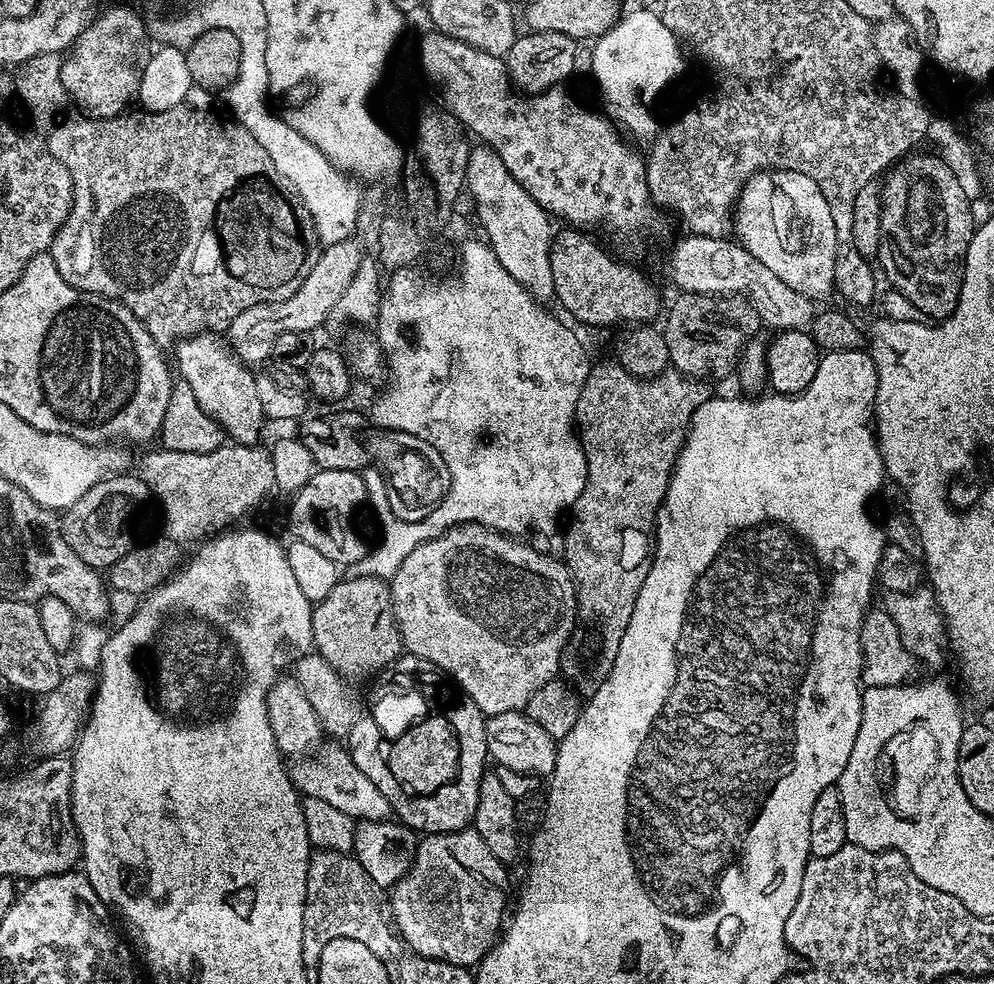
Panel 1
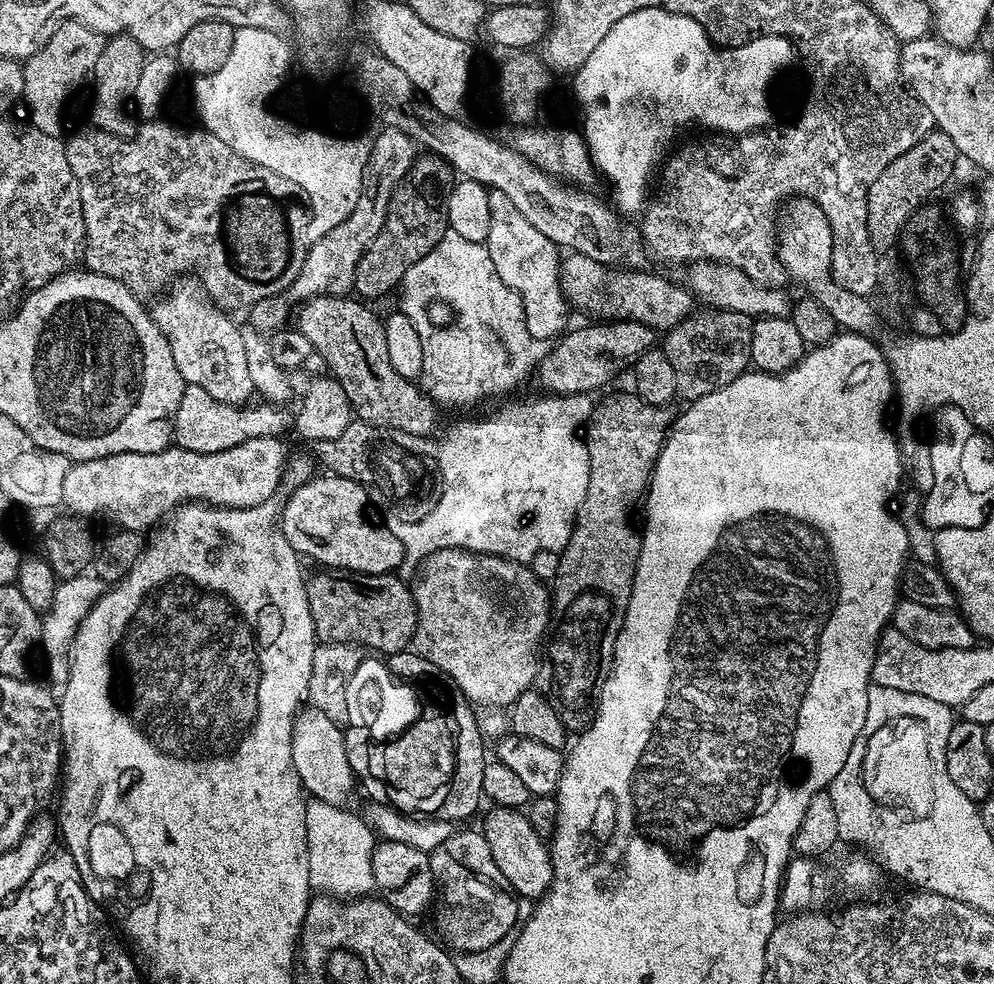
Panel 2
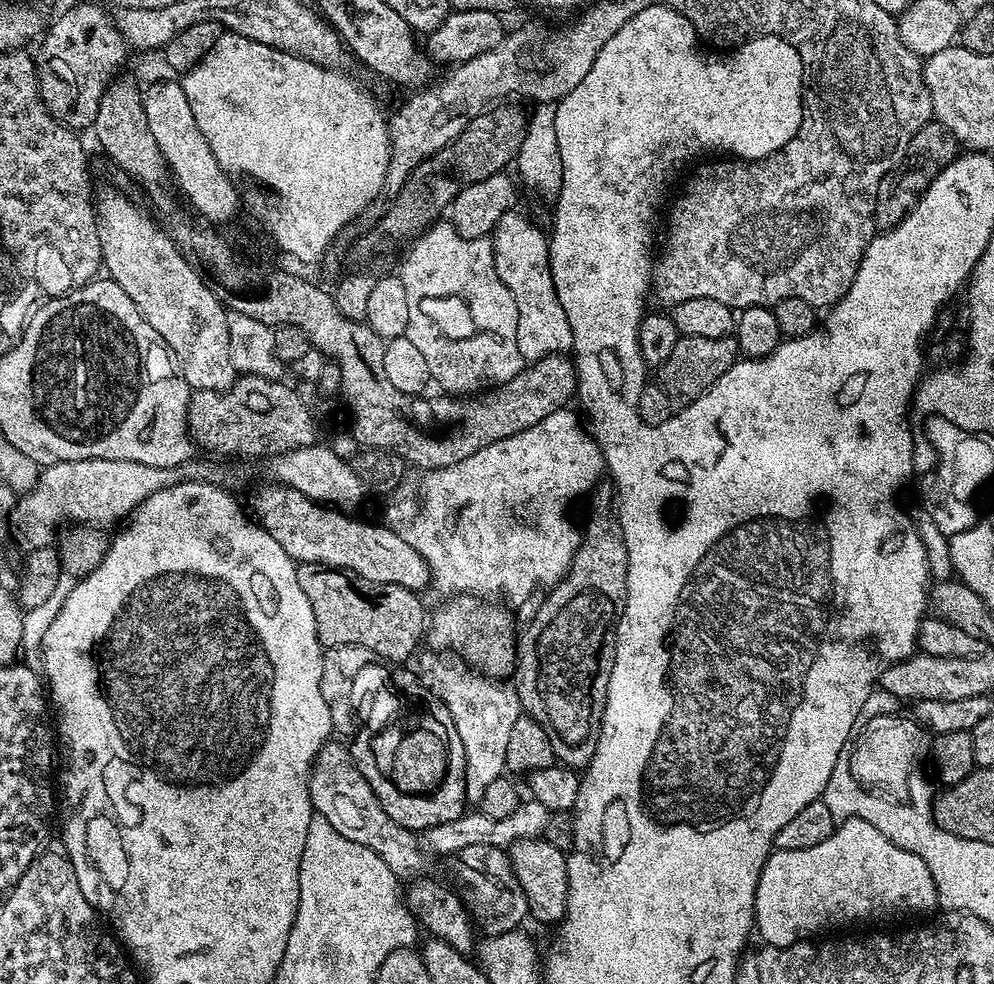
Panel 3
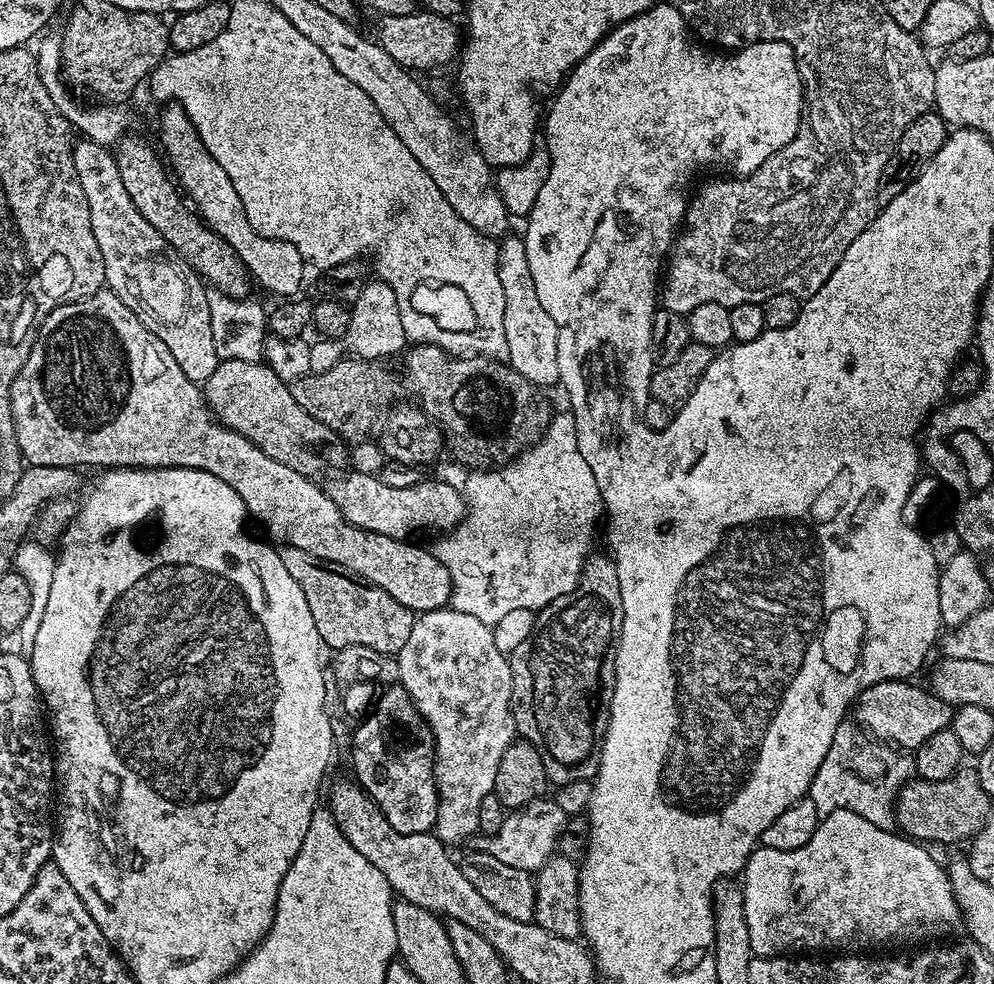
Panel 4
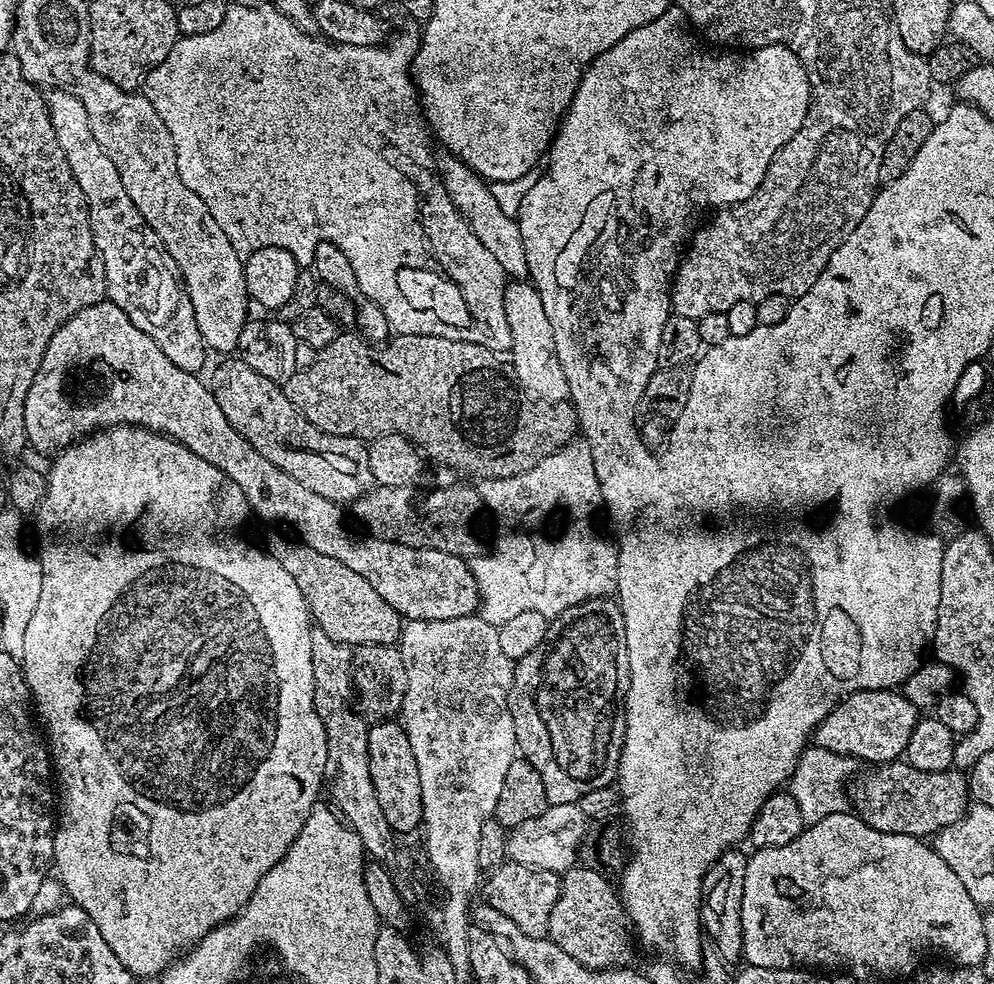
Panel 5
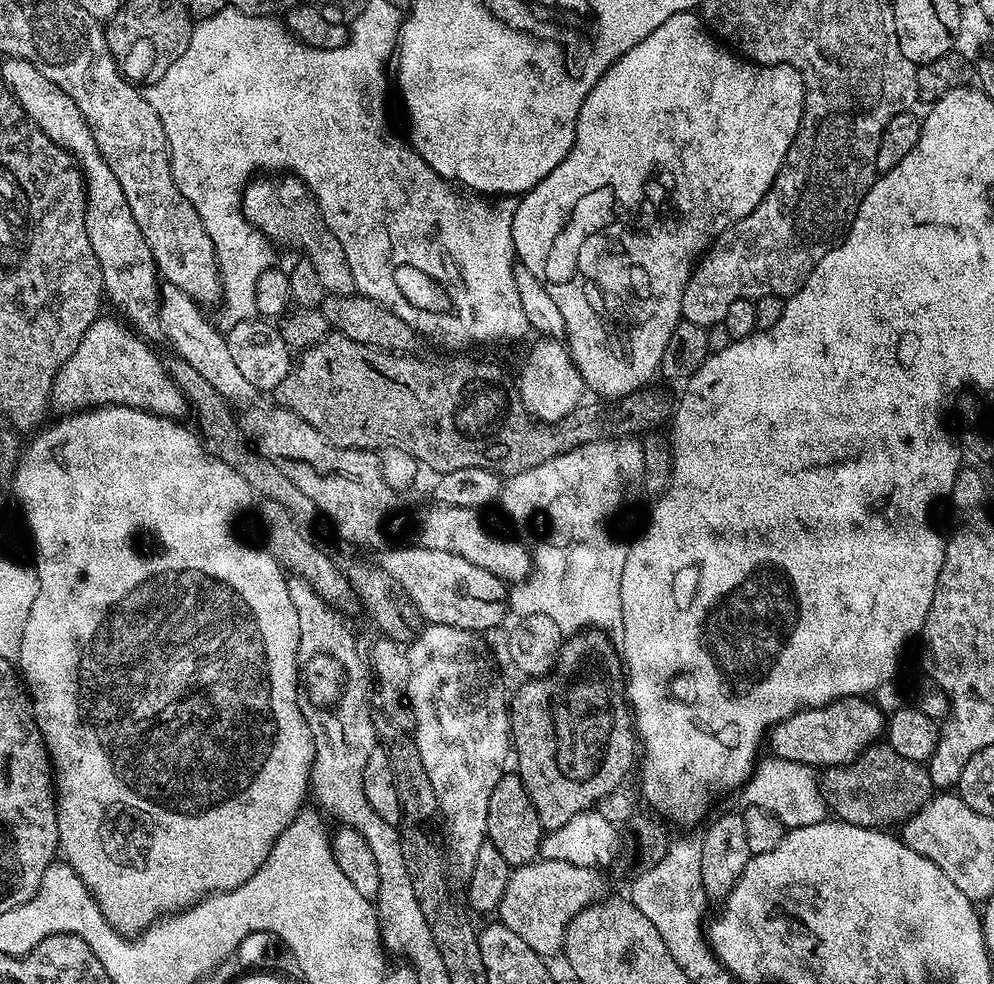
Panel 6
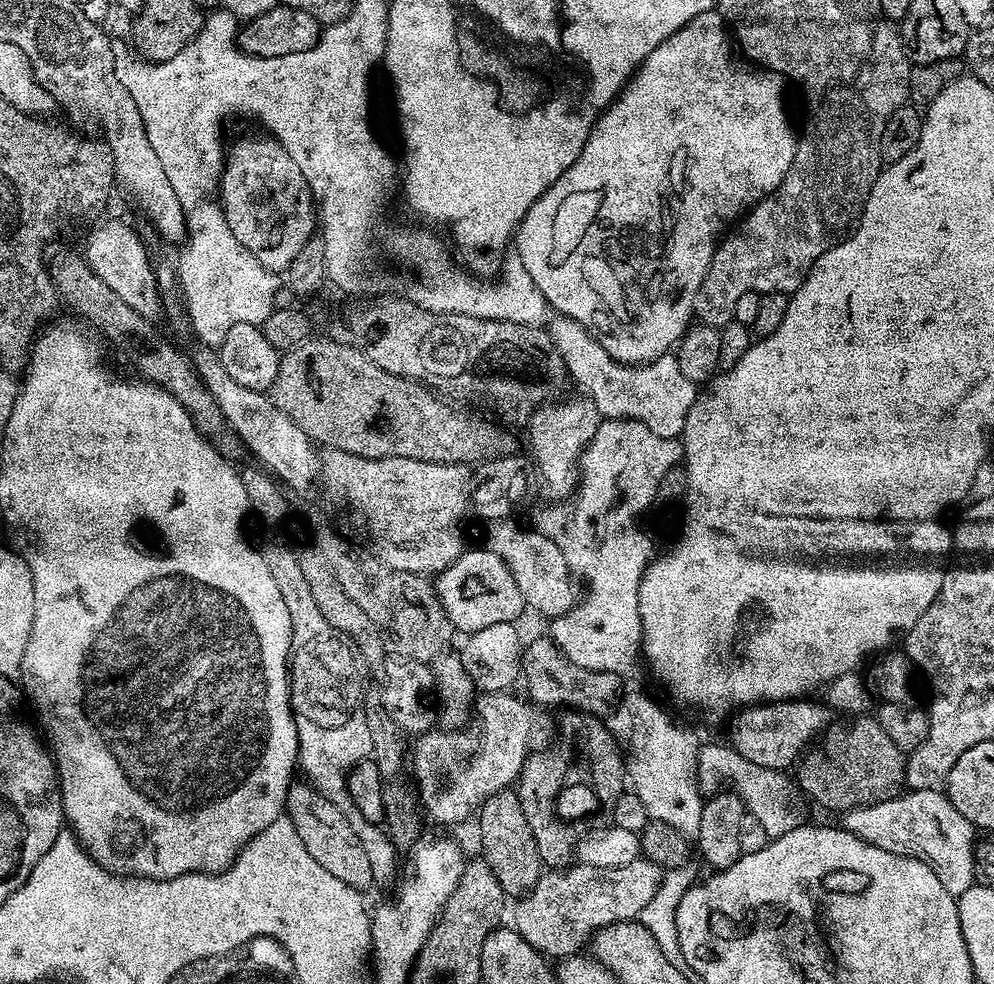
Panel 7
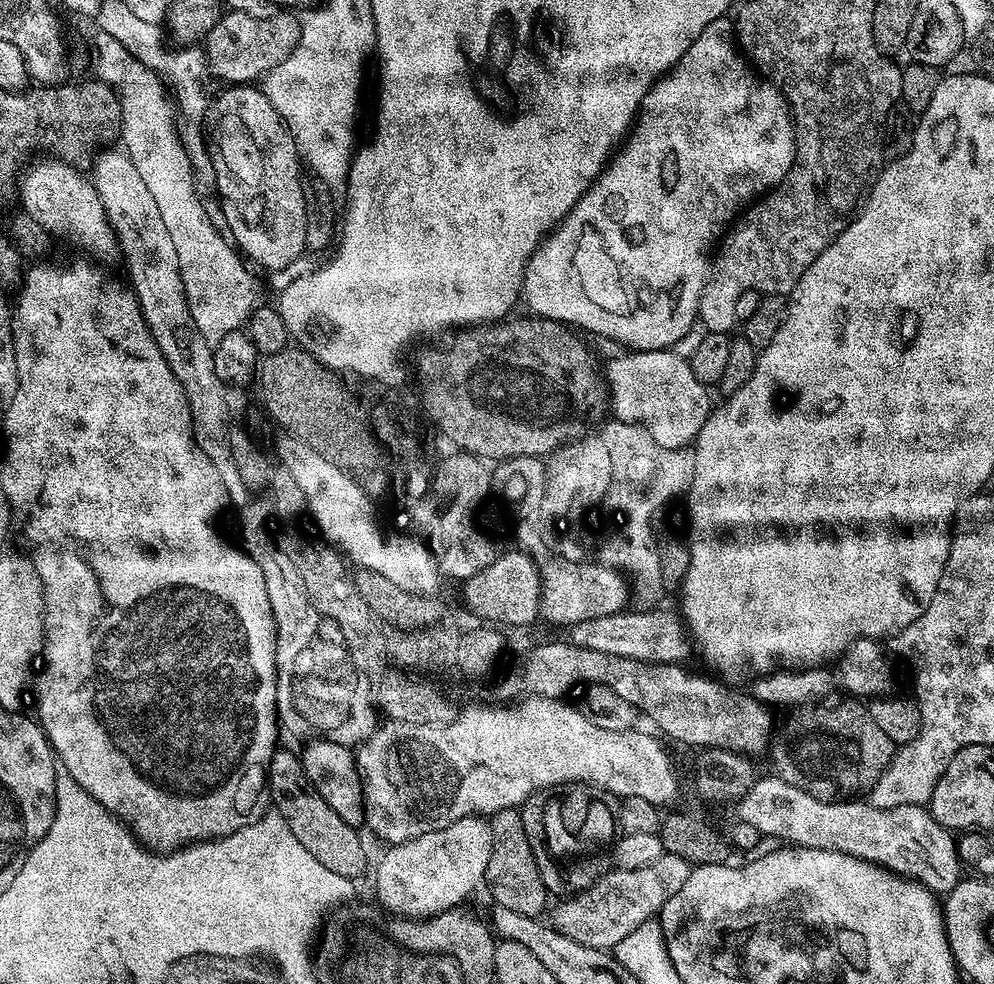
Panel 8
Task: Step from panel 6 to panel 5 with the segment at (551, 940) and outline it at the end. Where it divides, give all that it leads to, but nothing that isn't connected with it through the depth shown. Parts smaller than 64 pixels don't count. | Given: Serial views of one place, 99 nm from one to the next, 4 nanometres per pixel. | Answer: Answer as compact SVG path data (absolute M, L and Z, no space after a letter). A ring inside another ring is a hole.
M505 862L491 869L482 880L482 896L498 914L506 914L522 934L530 934L530 938L542 938L548 935L550 926L550 910L554 910L554 902L560 897L560 876L546 869L534 869L530 866Z

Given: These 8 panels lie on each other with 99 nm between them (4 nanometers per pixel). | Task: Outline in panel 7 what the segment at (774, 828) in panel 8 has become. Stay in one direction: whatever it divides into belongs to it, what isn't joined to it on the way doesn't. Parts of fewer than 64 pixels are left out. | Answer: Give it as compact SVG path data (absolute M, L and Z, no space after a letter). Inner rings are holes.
M908 790L892 800L855 808L843 813L842 826L870 846L878 846L882 850L890 850L890 854L895 856L914 858L928 864L934 874L938 874L938 882L946 886L951 896L958 898L974 883L972 875L978 868L978 829L962 818L958 810L954 810L943 791Z

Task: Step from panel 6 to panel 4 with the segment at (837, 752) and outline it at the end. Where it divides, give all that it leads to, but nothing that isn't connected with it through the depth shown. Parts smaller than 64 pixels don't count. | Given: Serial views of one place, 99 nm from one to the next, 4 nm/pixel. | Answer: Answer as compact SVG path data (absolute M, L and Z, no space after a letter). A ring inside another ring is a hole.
M883 680L867 688L856 699L854 716L856 712L857 721L855 720L855 723L863 731L867 732L873 741L883 742L900 750L915 750L918 746L922 746L922 742L926 742L926 738L938 734L938 730L951 725L954 708L936 697L927 687L922 686L922 688L919 688L918 685L912 683L916 682L909 682L908 680Z

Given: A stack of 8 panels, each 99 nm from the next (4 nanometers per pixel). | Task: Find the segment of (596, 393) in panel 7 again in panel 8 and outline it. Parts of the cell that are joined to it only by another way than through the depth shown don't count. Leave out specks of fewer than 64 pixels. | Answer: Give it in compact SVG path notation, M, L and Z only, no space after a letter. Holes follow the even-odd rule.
M628 350L623 353L625 356L616 356L606 364L603 374L608 381L610 408L615 419L640 424L658 446L687 448L712 413L714 401L708 397L709 385L694 378L691 363L672 351L676 350Z

